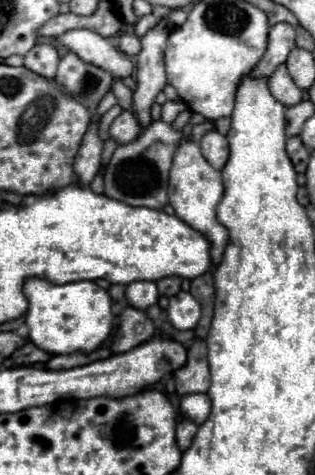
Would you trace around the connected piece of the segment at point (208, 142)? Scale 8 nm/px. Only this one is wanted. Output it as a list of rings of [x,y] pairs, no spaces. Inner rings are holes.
[[[210,130],[202,136],[200,140],[200,150],[202,150],[202,156],[216,168],[216,170],[222,170],[226,160],[228,160],[228,144],[226,144],[226,136],[222,136],[218,130]]]

